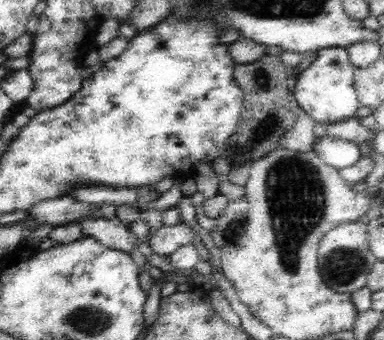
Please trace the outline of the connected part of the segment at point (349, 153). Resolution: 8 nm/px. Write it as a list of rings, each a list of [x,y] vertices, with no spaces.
[[[324,135],[316,138],[312,151],[320,157],[324,164],[336,168],[338,171],[351,168],[359,163],[360,146],[348,140],[337,140]]]

